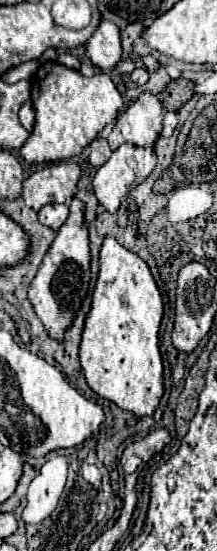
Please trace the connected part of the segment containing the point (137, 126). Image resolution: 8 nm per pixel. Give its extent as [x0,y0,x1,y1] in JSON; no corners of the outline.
[107,93,165,151]

